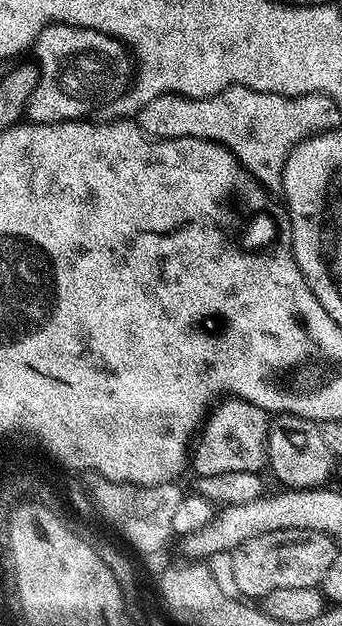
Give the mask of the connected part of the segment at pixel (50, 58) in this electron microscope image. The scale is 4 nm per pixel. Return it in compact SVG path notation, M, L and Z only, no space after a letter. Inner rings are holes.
M51 24L41 30L39 39L33 45L34 52L34 59L39 65L40 82L27 104L26 115L37 124L60 124L63 120L86 117L96 106L122 96L133 76L133 60L123 41L92 28L78 28L75 24Z

